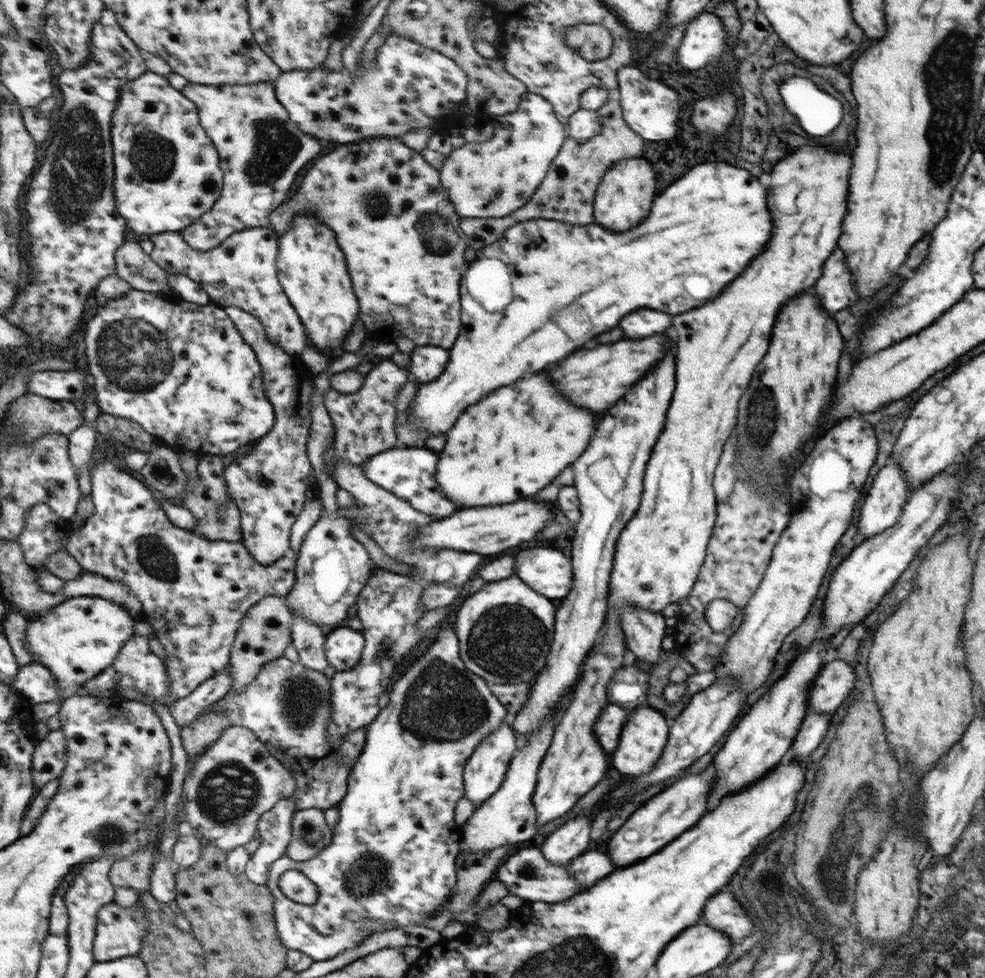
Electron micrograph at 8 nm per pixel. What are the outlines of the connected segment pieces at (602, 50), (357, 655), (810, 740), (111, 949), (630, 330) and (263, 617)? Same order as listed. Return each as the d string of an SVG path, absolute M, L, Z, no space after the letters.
M578 24L566 29L565 40L589 61L608 59L613 50L613 35L598 24Z
M350 627L333 628L327 636L327 652L331 666L338 672L352 670L364 654L365 637Z
M810 713L806 716L797 732L797 741L794 741L790 757L793 760L799 760L799 762L805 761L822 742L830 721L831 716L822 716L816 713Z
M115 900L112 904L102 908L98 914L99 924L95 940L97 962L110 962L127 956L141 956L145 938L151 931L150 920L148 920L142 904L138 904L134 908L122 908L120 905Z
M634 312L634 316L626 316L626 320L622 320L618 326L628 338L636 340L662 334L670 326L670 316L662 312Z
M279 594L267 596L257 606L250 609L249 614L243 620L241 632L238 633L233 648L231 665L233 666L235 683L230 693L236 693L238 696L242 691L245 691L246 687L254 684L258 675L263 671L265 664L286 656L286 650L294 642L294 619L295 615L288 596L279 596Z

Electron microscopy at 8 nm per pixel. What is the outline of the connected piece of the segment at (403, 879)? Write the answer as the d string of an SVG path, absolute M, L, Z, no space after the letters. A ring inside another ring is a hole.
M443 624L440 628L435 629L437 635L433 643L426 647L426 652L416 660L406 671L398 677L396 683L390 689L388 705L382 709L380 715L368 725L366 731L366 740L361 755L357 757L353 766L353 774L349 780L349 795L339 807L341 818L336 827L336 833L332 845L322 850L322 853L313 860L306 862L296 862L288 856L284 856L278 863L274 864L270 876L270 889L277 900L277 918L278 929L281 932L283 943L287 948L295 951L302 951L309 954L314 960L332 960L338 954L350 950L364 942L364 939L376 931L393 930L408 925L422 924L422 920L428 920L432 912L442 906L448 896L452 894L454 886L457 886L457 866L454 866L454 860L460 852L458 848L458 838L460 838L460 826L456 821L457 803L464 798L465 794L465 767L468 760L472 758L473 752L477 746L501 726L503 719L509 717L508 709L498 700L498 696L489 688L489 684L477 673L473 673L466 668L465 661L460 657L459 640L455 630L451 625ZM288 870L297 870L304 873L319 887L320 897L315 905L304 905L290 898L284 897L280 891L280 876Z

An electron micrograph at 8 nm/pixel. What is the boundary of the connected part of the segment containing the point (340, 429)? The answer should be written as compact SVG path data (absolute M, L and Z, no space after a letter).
M383 360L364 375L364 384L355 394L343 394L334 388L326 394L326 407L336 426L334 436L337 438L337 457L327 464L326 474L336 479L339 462L345 460L361 466L371 456L397 446L394 399L398 397L396 393L400 393L400 389L408 383L408 375L408 370L398 367L394 361Z

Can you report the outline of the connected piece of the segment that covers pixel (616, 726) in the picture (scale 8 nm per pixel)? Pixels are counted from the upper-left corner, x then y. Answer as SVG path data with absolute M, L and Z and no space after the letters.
M608 703L601 710L596 722L596 735L599 744L606 752L616 750L620 742L621 732L629 718L630 708Z

